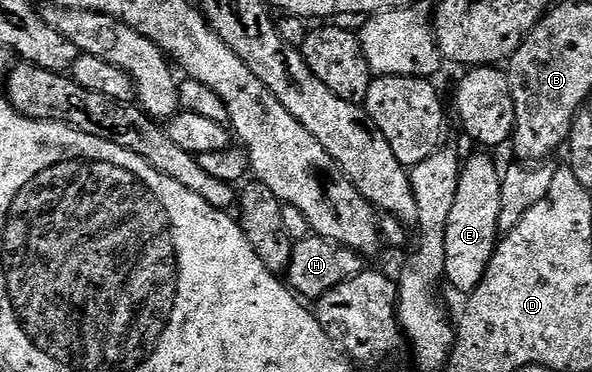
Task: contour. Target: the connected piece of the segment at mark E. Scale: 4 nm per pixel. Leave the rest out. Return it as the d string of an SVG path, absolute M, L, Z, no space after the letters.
M477 153L464 160L461 176L458 179L458 192L455 205L452 206L451 217L447 220L445 248L444 282L450 283L457 291L470 293L487 273L487 265L491 261L493 251L499 242L499 201L501 200L501 176L493 164L492 154Z

